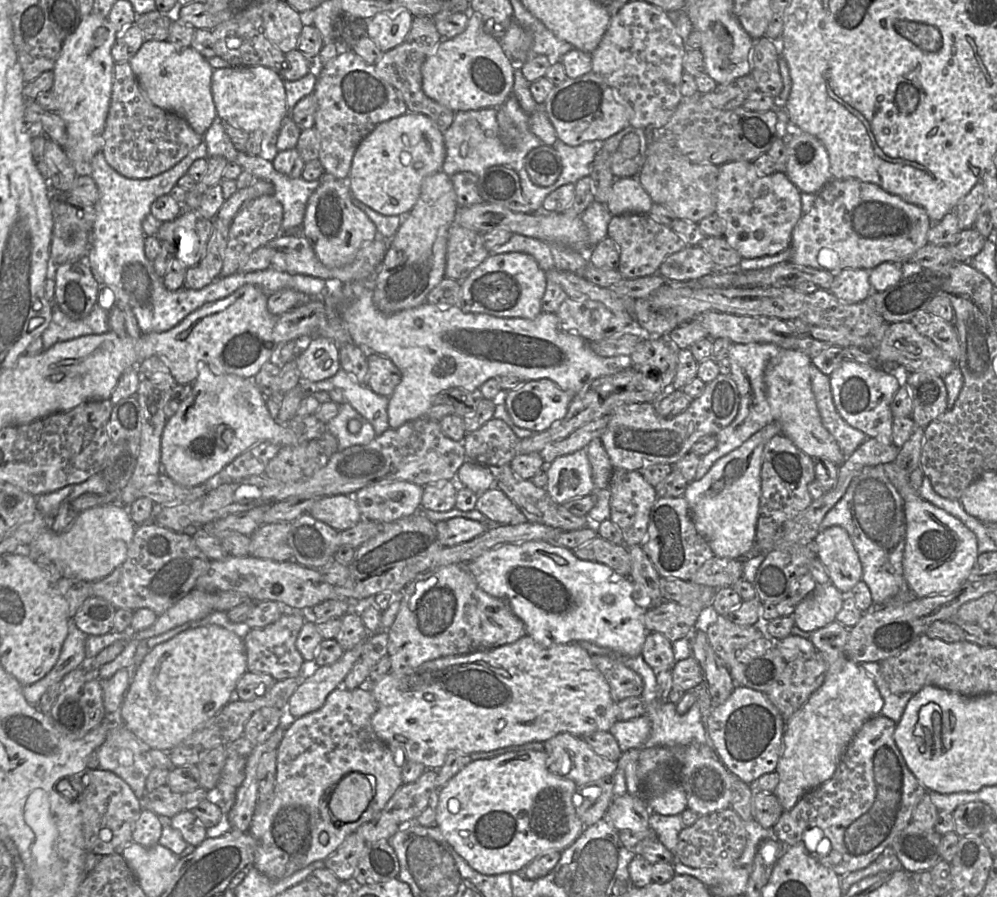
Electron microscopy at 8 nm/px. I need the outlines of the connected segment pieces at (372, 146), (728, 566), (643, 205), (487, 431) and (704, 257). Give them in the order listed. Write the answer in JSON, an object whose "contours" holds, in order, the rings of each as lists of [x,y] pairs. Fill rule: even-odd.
{"contours":[[[[407,111],[379,124],[361,140],[346,181],[353,197],[374,211],[404,216],[416,203],[423,180],[441,170],[444,159],[444,133],[429,117]]],[[[712,557],[689,580],[715,589],[731,587],[742,578],[743,559]]],[[[637,177],[614,179],[605,206],[612,216],[648,214],[652,201]]],[[[492,418],[479,429],[466,433],[462,443],[468,461],[495,469],[509,466],[517,455],[519,440],[504,421]]],[[[687,246],[667,256],[658,274],[675,281],[697,280],[711,274],[716,268],[711,256],[699,246]]]]}

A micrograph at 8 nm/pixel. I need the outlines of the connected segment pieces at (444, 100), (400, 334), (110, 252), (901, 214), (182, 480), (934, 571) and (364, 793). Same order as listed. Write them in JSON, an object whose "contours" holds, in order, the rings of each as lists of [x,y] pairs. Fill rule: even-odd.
{"contours":[[[[471,11],[464,13],[468,14],[465,30],[452,39],[442,39],[434,52],[423,63],[421,68],[422,89],[429,98],[453,112],[498,108],[512,94],[515,64],[504,53],[499,40],[485,32],[485,22],[483,23],[482,16]]],[[[365,290],[355,301],[342,308],[341,318],[353,344],[389,358],[400,371],[400,382],[390,396],[387,408],[388,423],[392,429],[424,417],[435,397],[449,388],[474,391],[491,378],[511,375],[525,381],[547,378],[574,396],[583,386],[598,377],[631,368],[629,355],[602,357],[593,351],[588,340],[574,332],[564,331],[556,313],[542,311],[534,319],[504,318],[485,313],[463,312],[456,305],[439,306],[424,302],[413,308],[384,314],[374,304],[373,290]]],[[[204,142],[168,171],[147,179],[130,179],[120,175],[106,162],[102,152],[98,152],[91,161],[91,177],[98,188],[99,198],[94,205],[96,217],[90,233],[87,263],[96,282],[101,287],[112,290],[115,305],[121,308],[128,306],[131,309],[142,333],[167,331],[191,312],[231,295],[245,284],[259,286],[267,296],[281,289],[294,289],[305,293],[309,301],[317,299],[321,292],[326,292],[327,284],[330,284],[322,278],[289,274],[269,267],[255,272],[237,272],[228,277],[217,277],[209,285],[197,290],[183,286],[175,291],[168,290],[163,278],[156,274],[153,262],[145,256],[146,235],[142,222],[150,214],[152,203],[169,194],[177,181],[187,173],[191,164],[201,158],[207,158]]],[[[857,179],[831,180],[815,194],[812,208],[795,225],[789,261],[828,271],[833,276],[846,268],[872,270],[883,262],[902,265],[909,262],[912,255],[928,243],[927,234],[932,225],[922,207],[887,193],[877,184]]],[[[201,366],[199,369],[199,373],[197,378],[193,381],[193,387],[191,393],[179,404],[179,407],[176,413],[166,421],[164,426],[162,436],[161,436],[161,444],[160,444],[160,464],[161,464],[161,472],[168,476],[175,483],[184,486],[184,487],[196,487],[204,484],[208,479],[219,473],[227,464],[232,462],[237,456],[251,448],[252,446],[268,441],[279,446],[295,446],[299,445],[301,442],[307,442],[309,440],[301,440],[299,437],[292,431],[290,427],[286,424],[280,424],[276,420],[274,420],[267,409],[266,406],[266,398],[262,395],[262,393],[258,390],[253,382],[253,378],[243,378],[233,374],[213,374],[207,366]],[[216,395],[218,400],[217,403],[212,405],[209,402],[209,396]]],[[[894,462],[880,466],[904,500],[906,537],[903,555],[904,579],[916,597],[949,594],[968,578],[977,560],[976,535],[959,519],[922,499],[911,485],[910,478]]],[[[351,772],[334,789],[329,809],[332,816],[341,823],[357,821],[373,799],[373,790],[366,775]]]]}

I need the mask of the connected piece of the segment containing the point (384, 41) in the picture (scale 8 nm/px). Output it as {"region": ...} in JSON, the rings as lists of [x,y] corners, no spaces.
{"region":[[[407,10],[383,11],[365,21],[365,35],[384,53],[404,41],[412,22]]]}

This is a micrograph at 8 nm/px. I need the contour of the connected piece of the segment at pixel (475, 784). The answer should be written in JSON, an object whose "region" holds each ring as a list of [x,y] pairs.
{"region":[[[521,750],[508,752],[494,758],[471,761],[453,776],[445,786],[438,789],[435,805],[436,823],[442,835],[453,849],[475,871],[484,875],[498,875],[502,873],[522,873],[524,868],[535,858],[549,851],[562,852],[570,846],[584,831],[585,826],[576,814],[574,798],[577,785],[570,779],[561,776],[560,767],[556,765],[556,772],[551,772],[548,766],[548,755],[545,751]]]}

